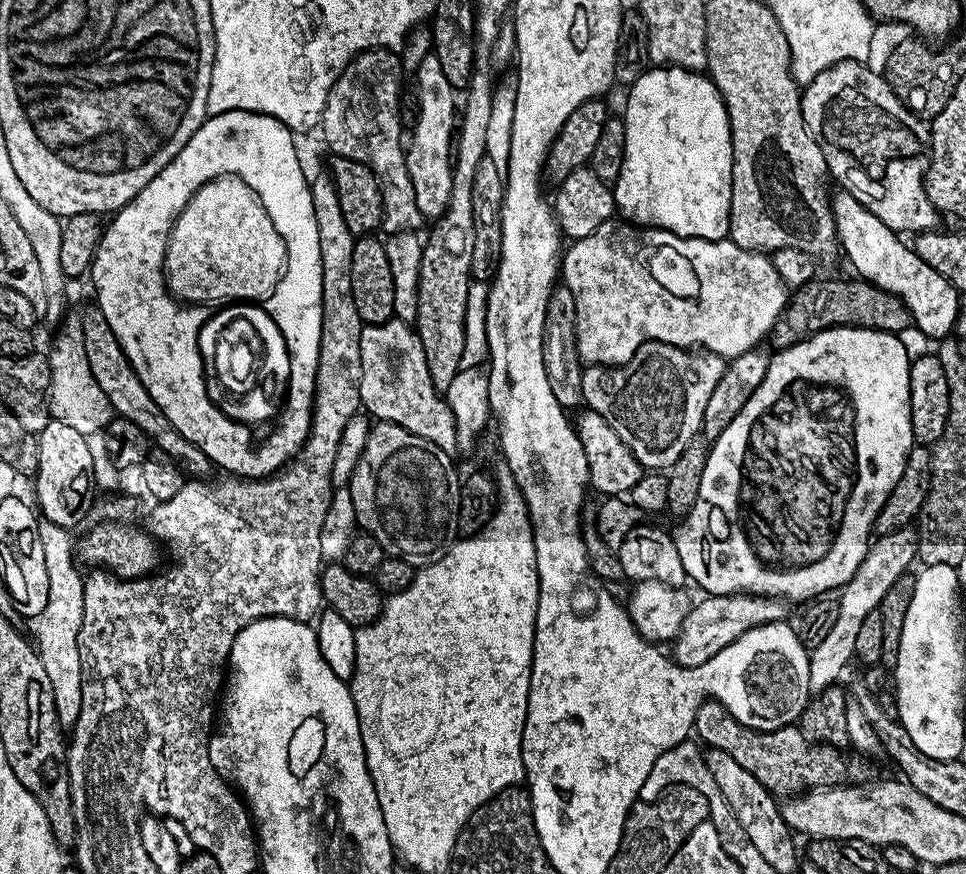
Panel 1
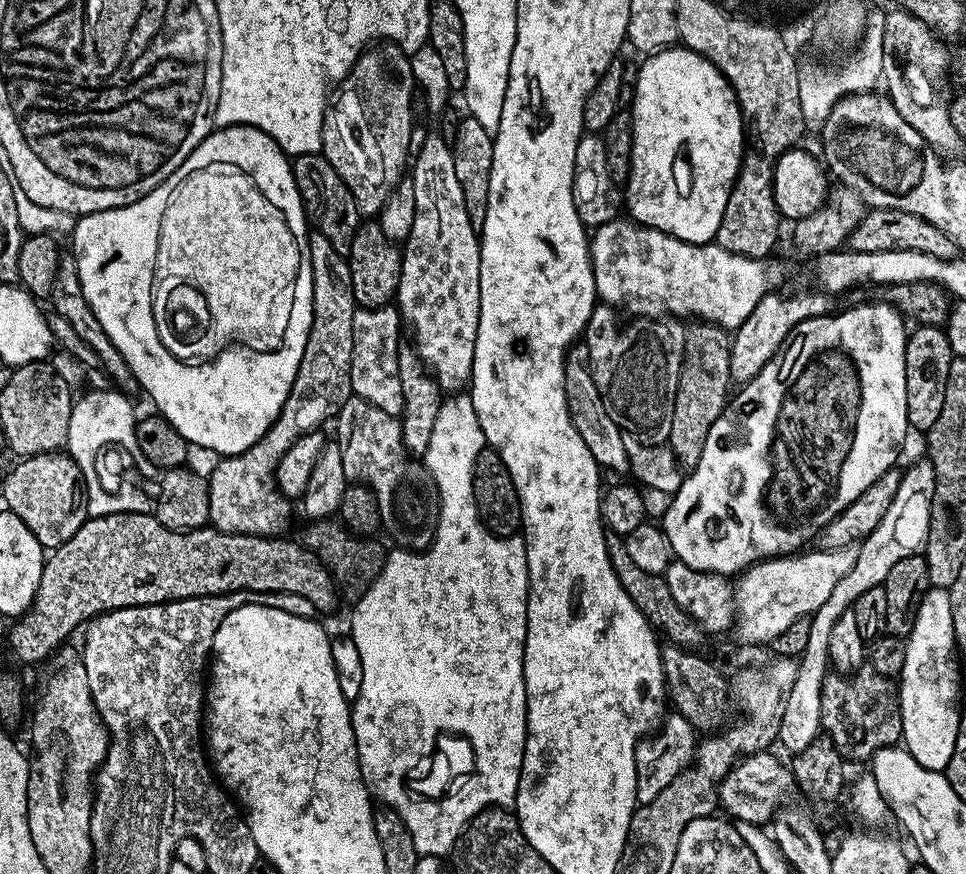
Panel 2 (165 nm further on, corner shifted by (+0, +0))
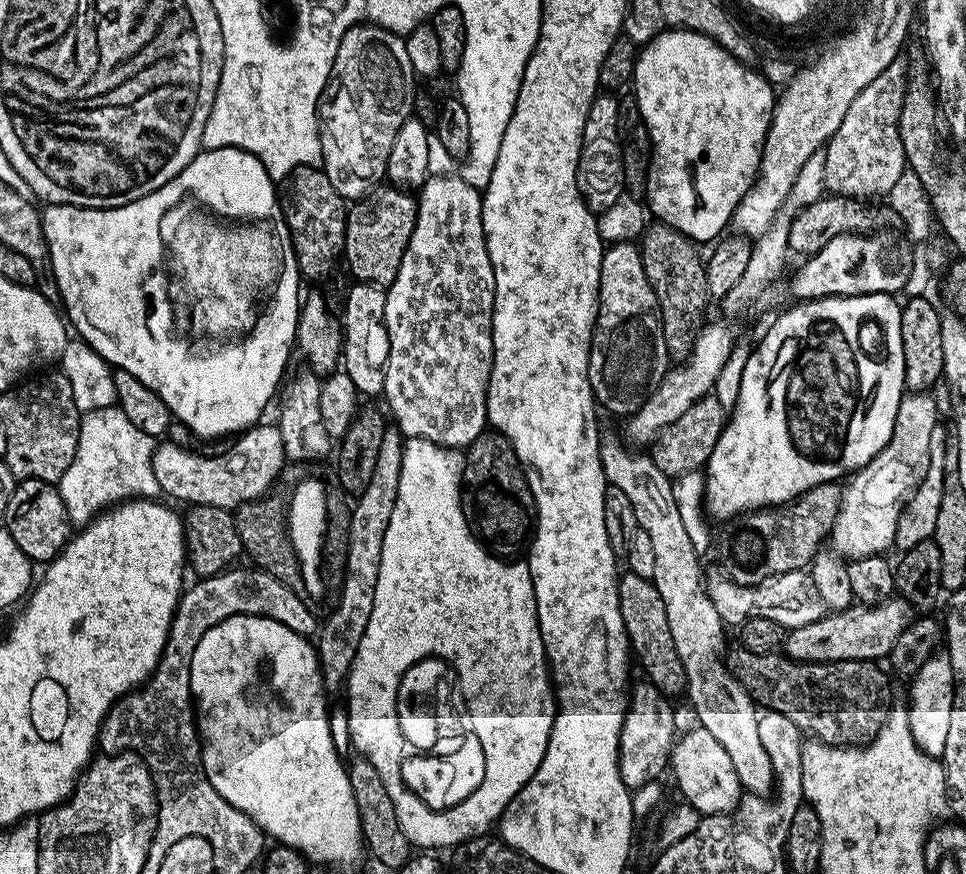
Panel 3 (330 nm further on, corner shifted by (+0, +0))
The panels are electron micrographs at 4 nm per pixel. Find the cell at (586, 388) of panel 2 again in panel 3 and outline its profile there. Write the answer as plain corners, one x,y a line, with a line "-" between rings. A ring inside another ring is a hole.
605,431
600,438
600,461
604,478
609,485
618,487
622,493
626,494
630,500
630,506
633,507
638,528
646,530
646,534
650,537
654,549
654,578
651,582
658,590
658,594
662,594
662,602
666,606
666,619
670,621
670,638
674,642
674,650
682,662
682,670
686,674
688,683
686,700
692,703
692,708
696,711
697,718
700,719
697,720
699,727
710,730
714,742
719,742
726,749
726,754
730,754
730,762
734,762
734,770
738,773
741,789
753,796
771,797
778,780
778,772
770,762
770,756
763,749
758,734
761,713
758,711
756,701
733,678
732,672
728,669
725,660
726,643
724,644
726,625
720,620
718,611
705,591
706,572
705,569
700,569
702,556
694,550
694,542
690,542
690,537
686,535
686,526
678,514
678,502
674,502
672,480
666,474
662,474
662,470
658,470
658,466
654,466
654,462
647,455
631,456
627,452
629,449
622,443
621,437
617,433
616,436
612,432

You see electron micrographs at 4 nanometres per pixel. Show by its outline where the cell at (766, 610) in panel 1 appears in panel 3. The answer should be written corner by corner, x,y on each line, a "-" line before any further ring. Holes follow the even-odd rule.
908,394
898,406
898,418
894,422
894,434
890,434
890,442
882,446
880,453
864,468
851,473
850,479
843,485
840,497
838,518
830,533
831,547
845,561
851,562
867,556
878,556
887,553
896,540
898,518
908,504
908,499
918,490
922,478
926,478
926,470
930,466
930,433
938,423
936,404
928,394

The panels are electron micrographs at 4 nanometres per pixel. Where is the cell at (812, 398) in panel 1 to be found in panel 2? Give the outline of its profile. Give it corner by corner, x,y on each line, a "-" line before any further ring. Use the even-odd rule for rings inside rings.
860,304
857,308
848,308
845,312
837,311
827,316
813,316
811,320
802,322
788,337
788,343
782,351
770,358
762,370
739,389
740,393
729,399
723,414
710,426
710,434
706,438
706,447
702,450
702,458
698,458
698,466
685,475
682,486
671,497
668,509
664,512
662,527
672,547
675,559
685,563
694,570
712,572
727,578
743,573
744,569
760,563
761,560
784,558
796,554
805,547
807,540
815,541
820,531
828,525
838,513
846,510
854,498
858,498
882,474
893,471
896,455
900,452
900,443
904,435
910,432
908,415
906,414
906,362
904,361
905,317
890,304

